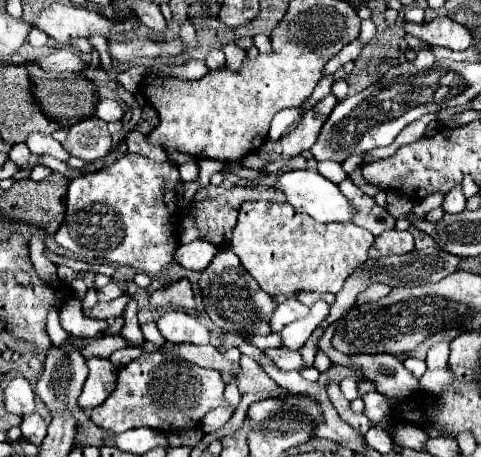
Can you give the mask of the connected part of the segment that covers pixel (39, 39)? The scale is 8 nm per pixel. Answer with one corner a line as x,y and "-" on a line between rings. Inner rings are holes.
31,28
29,36
27,36
27,42
29,42
31,46
35,46
35,48
39,48
39,46
45,46
45,44
47,44
47,40
49,40
49,36
47,36
45,32
37,30
37,28

